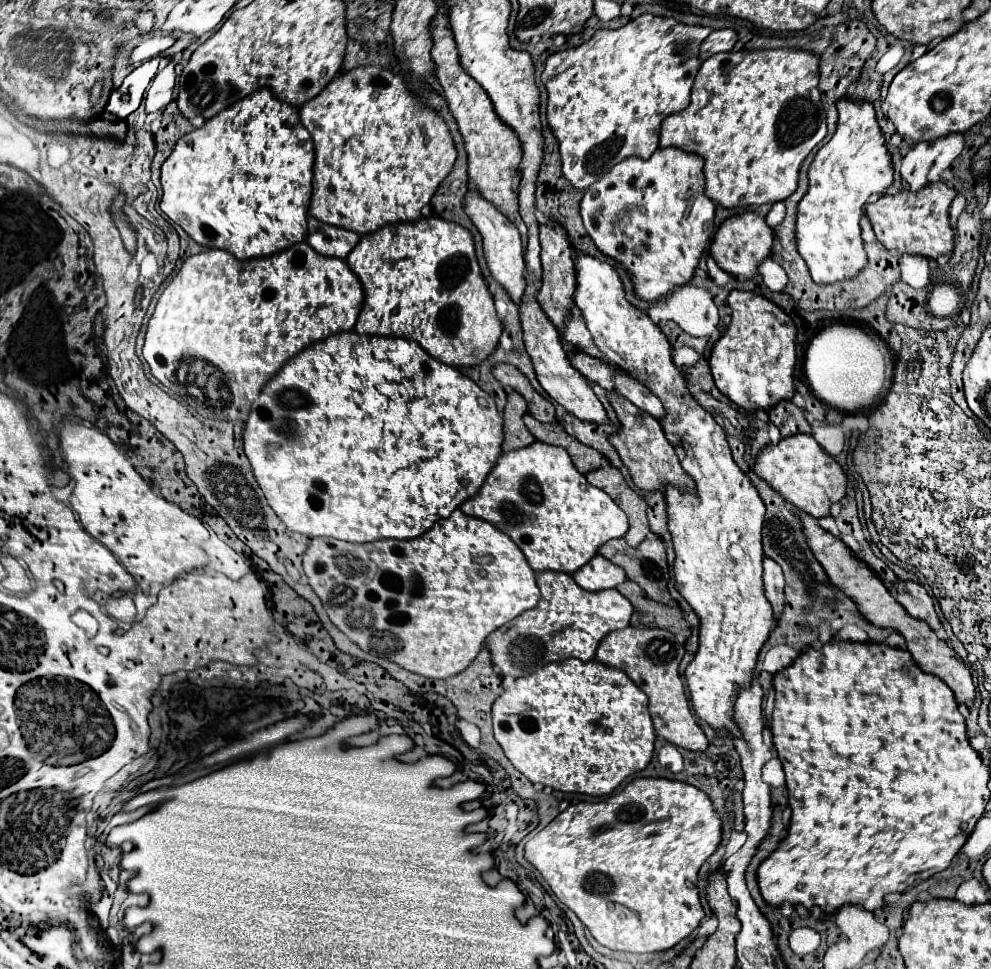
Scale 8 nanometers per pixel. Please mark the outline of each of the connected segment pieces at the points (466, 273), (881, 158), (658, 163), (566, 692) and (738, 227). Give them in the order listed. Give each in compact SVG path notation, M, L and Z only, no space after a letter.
M422 218L416 222L392 224L364 234L346 264L358 276L364 290L364 304L354 330L366 336L394 336L418 342L430 356L448 366L478 366L498 346L502 322L496 314L492 294L484 284L474 242L466 228L440 218Z
M842 98L838 108L838 128L810 164L810 186L798 204L796 242L798 252L808 264L816 284L832 284L856 276L866 262L864 242L860 236L860 216L870 196L882 194L894 180L892 160L876 122L872 102Z
M658 148L648 160L630 156L592 184L580 200L580 216L586 234L608 258L620 262L634 284L638 298L654 302L684 286L694 276L700 254L714 234L714 202L704 196L704 160L680 148Z
M568 658L550 662L542 670L516 678L492 706L494 738L512 766L532 784L560 792L608 796L628 776L644 770L654 754L656 732L648 712L648 696L622 672L598 660L580 662Z
M744 212L738 216L730 216L720 224L718 232L714 234L710 254L724 272L730 272L732 276L754 278L758 264L770 256L772 242L774 242L774 232L772 228L768 228L766 220L756 212Z

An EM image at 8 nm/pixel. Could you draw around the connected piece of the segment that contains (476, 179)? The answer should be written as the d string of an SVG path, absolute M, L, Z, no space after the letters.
M438 8L432 22L430 22L430 36L432 36L432 50L430 58L434 62L434 76L442 86L442 96L446 98L452 116L456 118L458 130L464 138L464 148L468 154L468 176L470 182L476 186L482 198L492 202L512 224L516 224L522 240L526 240L526 226L516 212L516 184L520 182L520 174L516 172L516 164L520 164L520 144L516 134L510 128L504 128L504 122L496 116L488 94L480 84L474 84L468 74L460 68L460 58L456 56L456 46L452 44L452 32L448 28L446 10Z

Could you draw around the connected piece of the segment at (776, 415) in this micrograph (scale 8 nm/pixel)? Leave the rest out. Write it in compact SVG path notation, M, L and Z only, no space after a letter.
M780 402L768 414L770 420L782 430L782 438L792 434L810 434L810 424L804 416L804 410L792 402Z

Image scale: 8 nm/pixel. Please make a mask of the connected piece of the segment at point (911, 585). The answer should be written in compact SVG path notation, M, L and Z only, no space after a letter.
M898 580L892 584L892 594L894 598L906 608L906 612L912 616L912 618L918 618L918 620L924 620L928 622L928 626L942 638L946 640L946 632L936 616L936 610L934 610L934 602L932 598L928 596L928 592L924 590L922 584L918 582L912 582L912 580Z

